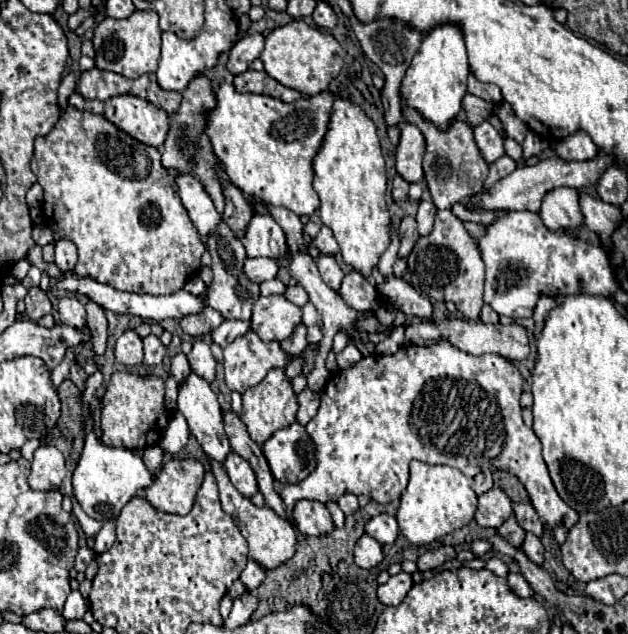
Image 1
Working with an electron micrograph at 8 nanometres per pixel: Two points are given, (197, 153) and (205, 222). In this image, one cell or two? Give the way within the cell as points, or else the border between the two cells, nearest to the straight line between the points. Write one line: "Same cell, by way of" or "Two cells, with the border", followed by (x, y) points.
Two cells, with the border (174, 174), (185, 171), (195, 174), (202, 181), (203, 187), (206, 188), (207, 195), (210, 195), (216, 210), (222, 215)

